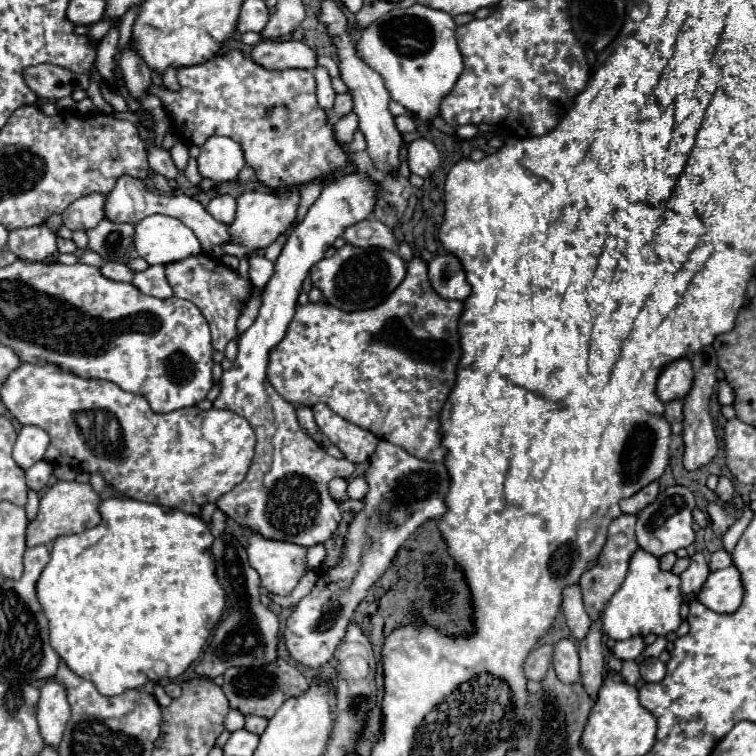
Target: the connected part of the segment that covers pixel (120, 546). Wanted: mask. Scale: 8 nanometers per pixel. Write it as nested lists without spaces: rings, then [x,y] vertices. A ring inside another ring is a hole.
[[[109,498],[103,500],[99,506],[101,522],[95,528],[89,528],[81,534],[67,534],[59,536],[53,542],[51,560],[45,566],[39,582],[37,582],[37,598],[43,606],[43,612],[49,620],[49,632],[51,632],[51,646],[61,656],[61,660],[81,678],[95,684],[95,688],[105,696],[117,696],[129,688],[139,688],[147,682],[157,682],[159,678],[174,680],[189,668],[197,660],[207,642],[213,626],[219,622],[225,606],[225,592],[219,586],[215,578],[215,562],[211,556],[211,544],[213,534],[209,532],[209,526],[199,516],[189,516],[185,512],[179,512],[175,508],[167,508],[161,504],[149,504],[133,498]]]

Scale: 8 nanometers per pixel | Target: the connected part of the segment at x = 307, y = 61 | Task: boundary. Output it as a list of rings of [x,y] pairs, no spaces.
[[[261,40],[251,58],[269,70],[283,70],[283,68],[315,68],[317,66],[317,52],[303,42],[295,40]]]

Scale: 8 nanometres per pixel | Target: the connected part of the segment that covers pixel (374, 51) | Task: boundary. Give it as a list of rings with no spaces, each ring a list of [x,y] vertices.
[[[413,4],[411,8],[397,8],[375,20],[371,26],[367,26],[361,32],[361,38],[357,42],[357,56],[373,68],[377,74],[381,74],[385,88],[389,90],[391,98],[405,106],[407,110],[415,112],[421,120],[431,120],[439,114],[439,102],[441,98],[451,92],[455,86],[459,74],[463,72],[463,58],[457,48],[455,40],[455,22],[447,12],[427,8],[423,4]]]

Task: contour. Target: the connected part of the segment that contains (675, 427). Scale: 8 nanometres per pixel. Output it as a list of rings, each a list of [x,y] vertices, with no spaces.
[[[671,400],[665,404],[665,420],[671,424],[671,432],[679,434],[683,430],[683,402]]]

